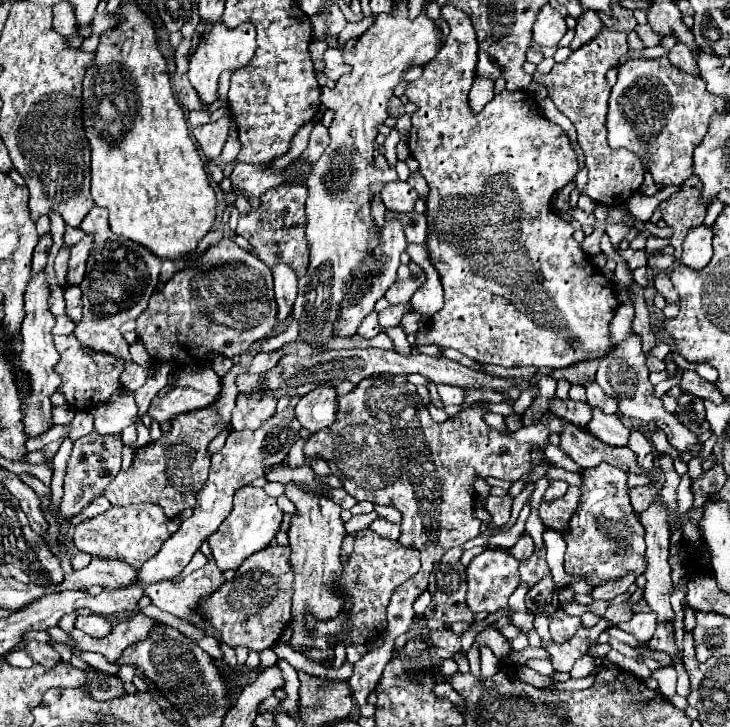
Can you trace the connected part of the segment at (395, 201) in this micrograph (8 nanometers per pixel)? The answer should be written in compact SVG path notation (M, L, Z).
M390 182L382 188L380 192L382 202L386 204L388 210L396 210L396 212L412 212L414 204L418 200L416 190L408 184L408 182Z

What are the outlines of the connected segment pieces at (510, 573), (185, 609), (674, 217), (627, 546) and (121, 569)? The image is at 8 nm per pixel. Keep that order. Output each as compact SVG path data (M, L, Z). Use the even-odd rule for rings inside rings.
M484 550L480 552L470 566L466 568L466 582L468 582L468 606L474 613L488 612L494 613L506 608L510 594L518 588L520 584L520 574L518 574L518 560L512 558L506 550Z
M212 558L212 560L208 560L206 566L202 566L200 570L196 570L196 572L192 572L192 574L188 574L186 578L182 578L182 580L176 582L176 584L174 584L172 580L162 580L162 582L144 586L144 596L148 596L150 602L152 602L154 606L158 606L160 610L170 612L170 614L174 614L174 616L178 616L178 618L182 618L182 620L188 620L188 622L192 622L194 626L200 626L200 628L206 632L206 636L212 636L212 638L216 638L218 642L222 642L220 632L218 632L216 628L212 628L212 626L204 620L204 616L200 614L198 606L200 606L200 600L204 600L204 598L208 598L210 594L214 594L224 582L226 582L226 578L224 578L224 574L218 570L218 566L216 566L216 562L214 562L214 558Z
M692 176L684 186L680 188L678 194L670 196L660 204L660 210L664 212L664 222L672 228L670 236L670 246L674 248L674 262L680 258L682 250L682 240L684 236L702 224L706 210L700 206L700 178Z
M602 462L600 466L592 470L584 470L582 474L584 484L580 486L582 498L580 498L580 510L572 516L568 534L564 534L564 540L568 544L566 548L566 572L568 574L578 574L592 586L600 586L602 582L622 578L630 570L636 574L644 572L644 528L640 520L634 514L634 508L630 506L628 498L628 486L626 486L626 474L622 470L616 470L614 466L608 466Z
M92 558L92 562L86 568L68 574L66 580L58 588L60 590L72 590L72 588L80 590L84 586L98 584L102 588L114 590L114 588L130 586L132 582L136 582L136 578L138 578L138 572L132 566L128 566L126 562Z

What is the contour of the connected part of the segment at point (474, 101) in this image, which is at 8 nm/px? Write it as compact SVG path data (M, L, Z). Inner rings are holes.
M476 78L474 86L470 88L470 108L472 112L480 112L490 100L492 100L492 92L494 92L494 82L488 78Z

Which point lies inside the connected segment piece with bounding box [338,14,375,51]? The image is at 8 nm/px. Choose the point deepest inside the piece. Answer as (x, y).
(352, 30)

